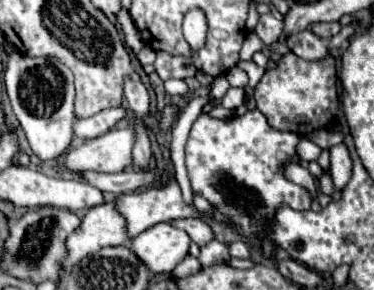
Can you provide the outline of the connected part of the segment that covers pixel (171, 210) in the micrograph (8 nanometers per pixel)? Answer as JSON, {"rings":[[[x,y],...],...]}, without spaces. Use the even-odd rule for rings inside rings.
{"rings":[[[169,181],[165,187],[153,187],[145,193],[125,193],[117,199],[117,207],[127,219],[129,239],[161,221],[205,217],[195,207],[183,203],[175,181]]]}

